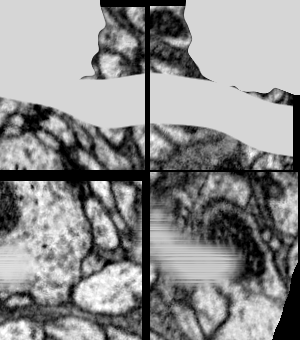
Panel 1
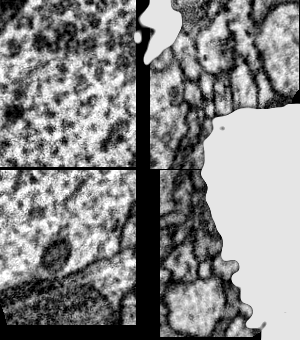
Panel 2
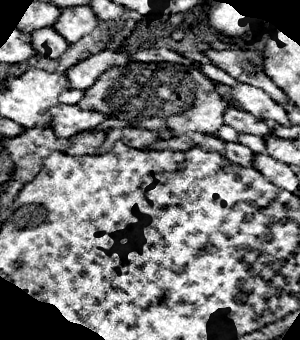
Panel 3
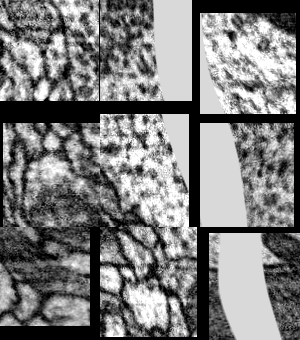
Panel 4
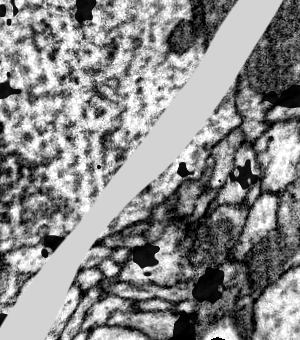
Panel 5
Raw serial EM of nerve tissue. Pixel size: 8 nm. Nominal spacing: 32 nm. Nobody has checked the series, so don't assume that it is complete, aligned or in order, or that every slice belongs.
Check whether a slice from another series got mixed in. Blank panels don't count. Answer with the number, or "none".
1

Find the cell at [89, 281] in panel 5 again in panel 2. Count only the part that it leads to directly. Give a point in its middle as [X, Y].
[206, 83]

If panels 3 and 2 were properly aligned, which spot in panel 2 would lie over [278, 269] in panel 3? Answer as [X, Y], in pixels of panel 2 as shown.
[81, 15]

